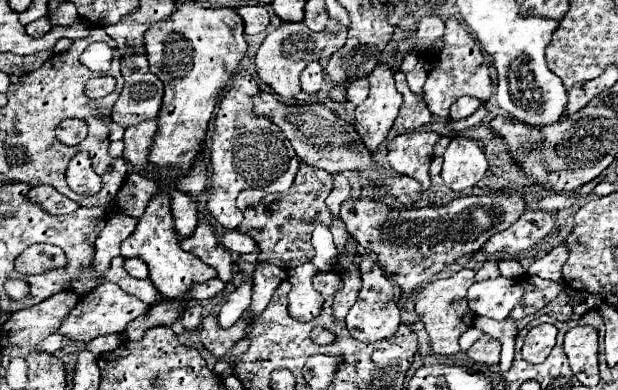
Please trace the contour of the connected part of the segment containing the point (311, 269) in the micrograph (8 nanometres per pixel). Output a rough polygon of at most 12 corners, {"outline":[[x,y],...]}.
{"outline":[[305,262],[289,272],[289,314],[319,316],[323,296],[313,288],[319,270]]}

